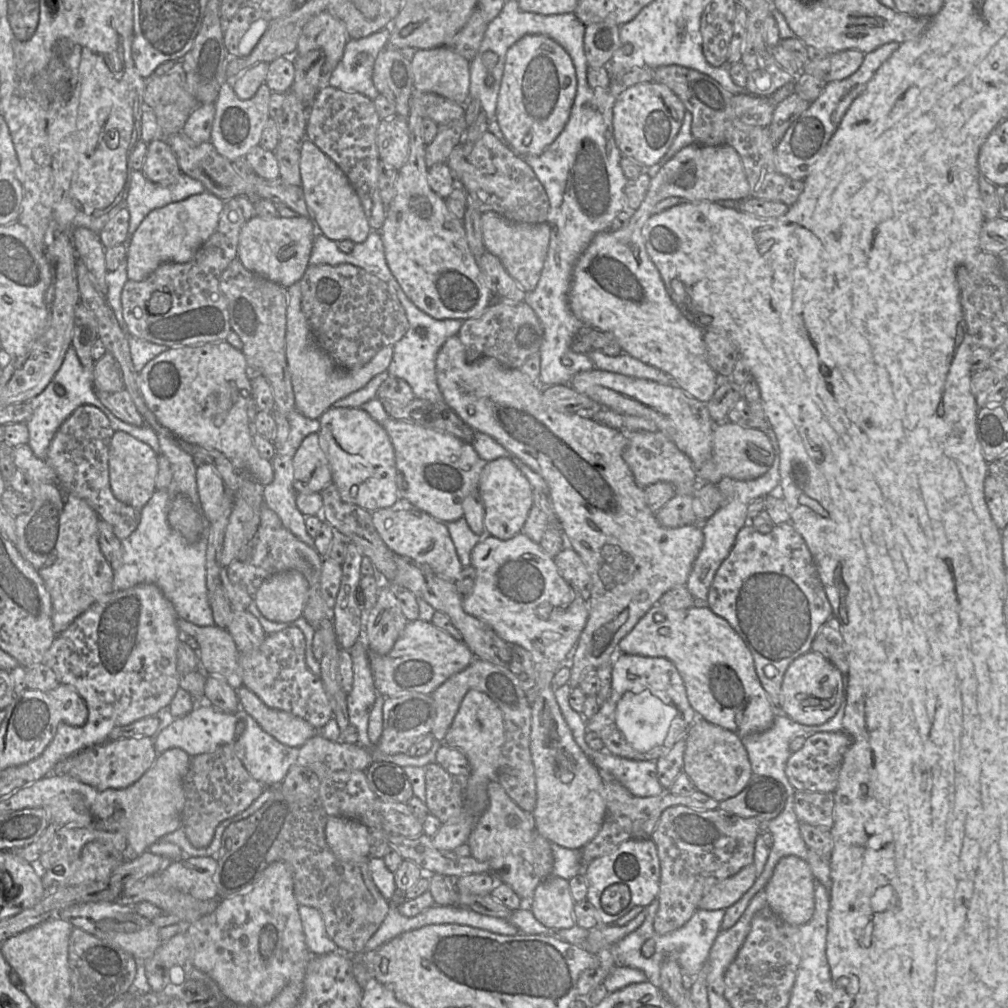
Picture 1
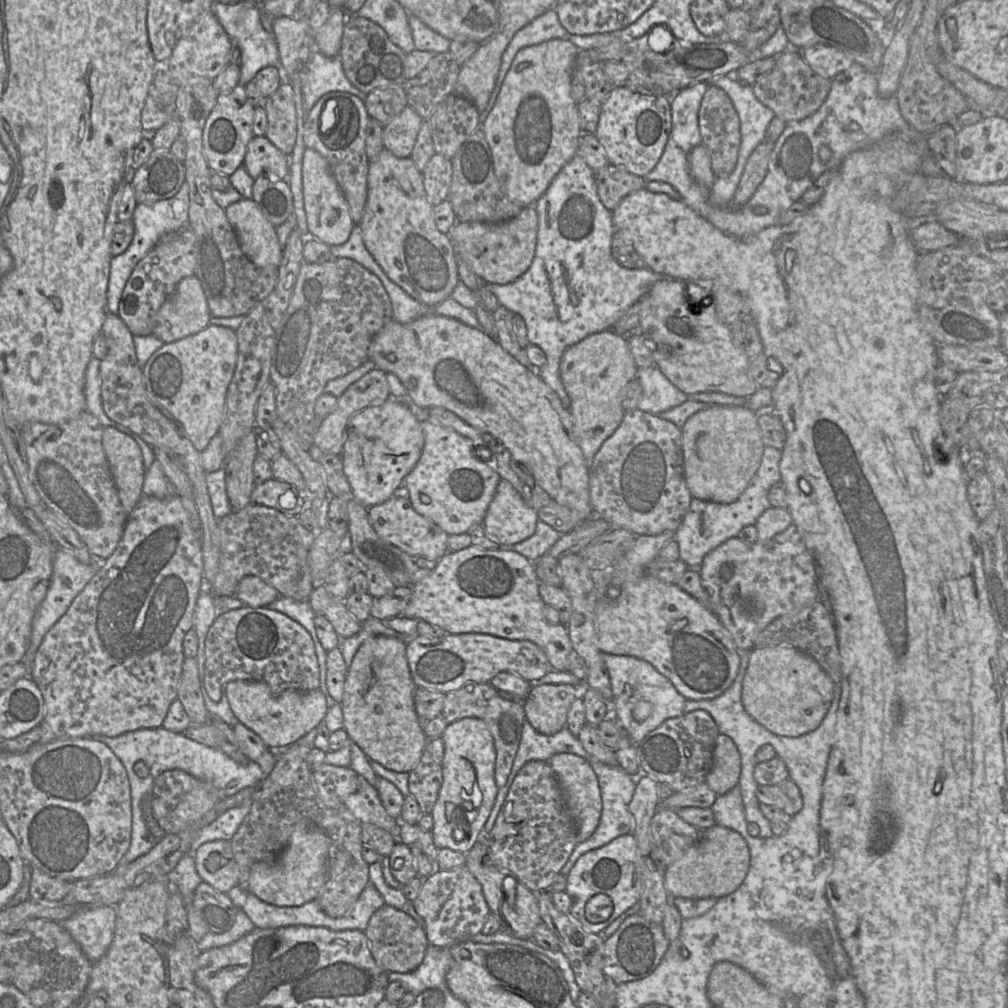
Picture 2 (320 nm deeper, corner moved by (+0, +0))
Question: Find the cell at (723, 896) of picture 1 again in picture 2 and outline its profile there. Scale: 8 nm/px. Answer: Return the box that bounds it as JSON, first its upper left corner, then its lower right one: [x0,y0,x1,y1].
[665,825,750,899]

